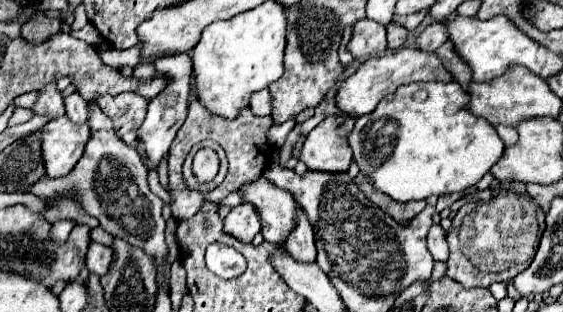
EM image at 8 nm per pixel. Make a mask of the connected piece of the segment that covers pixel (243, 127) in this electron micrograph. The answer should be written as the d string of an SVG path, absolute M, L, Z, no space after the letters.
M192 100L192 102L190 102L190 110L188 110L188 118L186 118L186 122L182 124L182 128L178 130L178 134L176 134L174 142L172 142L172 148L170 148L170 152L168 152L170 190L172 190L172 194L174 194L172 216L174 216L176 220L184 220L184 218L190 218L192 214L196 214L196 210L202 206L202 196L196 196L196 192L188 190L186 184L184 184L184 180L182 180L182 162L184 162L184 158L188 156L190 148L192 148L196 142L206 140L206 138L212 138L212 140L216 140L216 142L226 150L226 154L228 154L228 164L230 164L230 166L228 166L228 174L226 174L224 182L222 182L218 188L214 188L212 192L208 192L208 196L206 196L210 202L220 202L220 200L224 200L230 192L238 190L240 186L244 186L244 184L248 184L248 182L252 182L252 180L256 180L256 178L260 178L260 176L264 174L264 168L266 168L266 166L264 166L264 162L260 164L260 156L262 156L264 152L268 152L268 156L272 154L272 148L270 148L270 144L268 144L268 130L272 128L272 124L274 124L274 122L272 122L272 116L254 116L250 108L240 110L240 114L238 114L236 118L232 118L232 120L228 120L228 118L218 118L216 114L210 114L210 112L202 106L202 102Z

